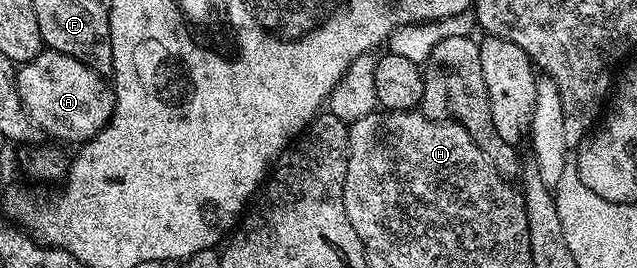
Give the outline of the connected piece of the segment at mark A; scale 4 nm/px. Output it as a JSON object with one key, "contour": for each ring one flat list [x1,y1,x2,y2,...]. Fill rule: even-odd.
{"contour":[[43,50,35,60,21,65,16,72,16,83,18,93,22,96,22,105,26,107,26,113,39,129,42,128,50,136,55,136,58,140,67,140,73,146,81,146,87,140,94,139,94,136,112,118,114,113,114,89,108,83,107,77,101,76,98,72,76,58,68,54]]}

